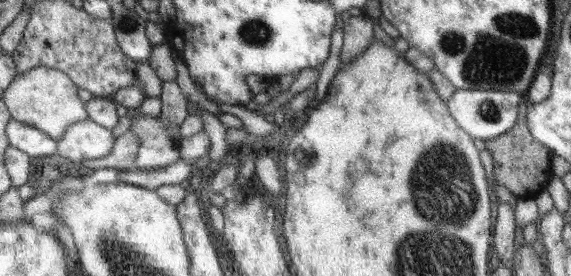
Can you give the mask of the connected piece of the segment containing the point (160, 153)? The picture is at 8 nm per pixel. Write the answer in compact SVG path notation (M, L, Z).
M127 108L131 131L140 137L136 165L143 170L166 167L181 159L179 144L170 139L164 123L156 117L137 117L137 108Z

